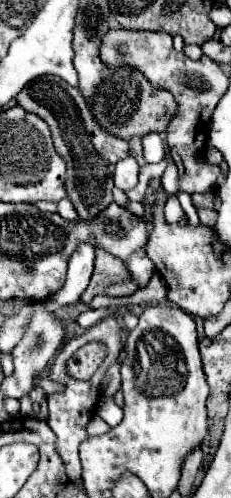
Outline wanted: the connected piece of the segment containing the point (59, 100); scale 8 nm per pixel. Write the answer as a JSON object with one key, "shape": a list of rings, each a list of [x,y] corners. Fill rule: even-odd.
{"shape":[[[45,75],[27,83],[17,95],[17,103],[25,111],[39,115],[49,125],[55,149],[67,165],[67,197],[75,205],[81,219],[93,219],[101,209],[105,209],[113,201],[113,167],[119,159],[125,159],[129,155],[129,143],[105,133],[95,123],[81,91],[71,87],[63,79],[57,79],[55,75]]]}

